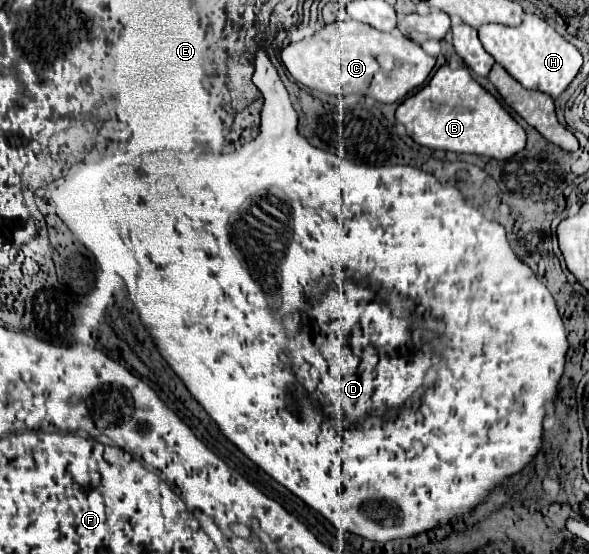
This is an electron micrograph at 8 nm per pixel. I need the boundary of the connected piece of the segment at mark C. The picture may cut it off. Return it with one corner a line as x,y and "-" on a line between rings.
346,19
322,27
312,37
286,45
282,49
282,63
288,73
308,89
340,97
368,95
380,103
394,103
424,85
436,59
426,55
418,43
408,41
398,30
397,23
392,31
378,31
370,25

